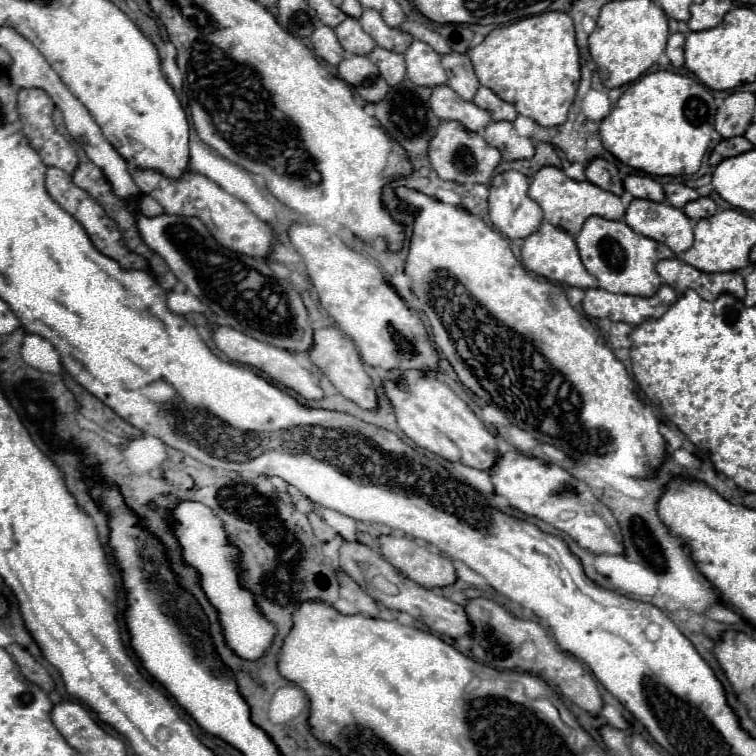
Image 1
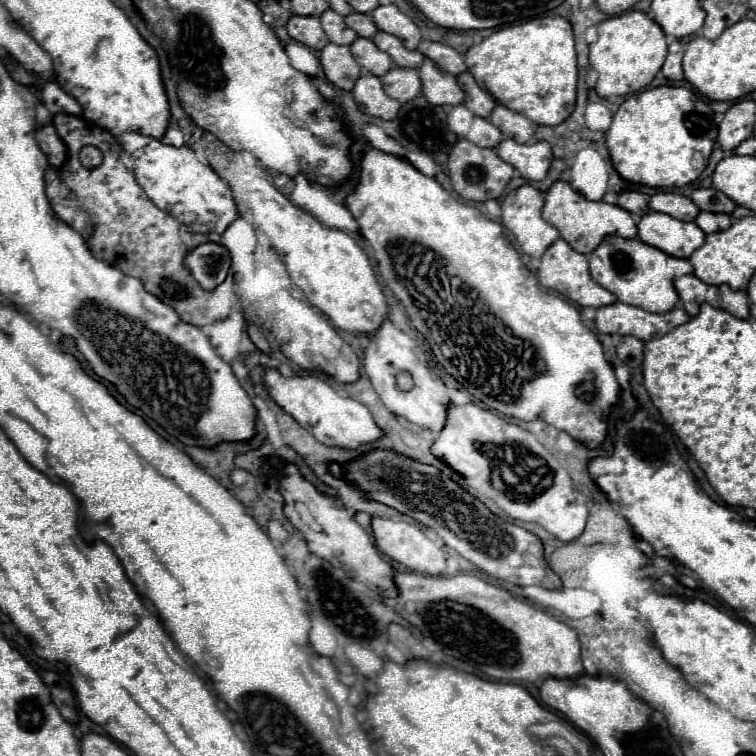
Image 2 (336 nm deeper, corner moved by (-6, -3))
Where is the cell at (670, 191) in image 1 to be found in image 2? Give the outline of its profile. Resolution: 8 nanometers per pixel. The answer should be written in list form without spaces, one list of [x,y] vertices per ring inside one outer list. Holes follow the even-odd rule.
[[[694,189],[690,199],[700,207],[700,211],[714,211],[714,213],[732,213],[736,203],[732,199],[728,199],[724,193],[716,191],[716,189]]]

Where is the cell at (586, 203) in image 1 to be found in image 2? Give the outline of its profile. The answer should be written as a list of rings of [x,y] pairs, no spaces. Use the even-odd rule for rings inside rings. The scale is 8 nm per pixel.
[[[556,181],[546,191],[546,203],[544,203],[542,217],[560,231],[562,239],[574,251],[580,251],[584,255],[592,253],[598,247],[598,243],[602,241],[602,237],[606,237],[606,235],[618,233],[624,239],[636,237],[636,221],[634,221],[632,213],[624,211],[618,205],[610,205],[604,201],[590,201],[584,195],[580,195],[578,191],[574,191],[570,187],[570,183],[566,183],[566,181]]]

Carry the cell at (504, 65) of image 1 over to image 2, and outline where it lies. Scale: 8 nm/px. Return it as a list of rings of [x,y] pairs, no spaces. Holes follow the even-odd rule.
[[[560,15],[503,26],[480,45],[470,47],[466,65],[498,103],[538,125],[560,125],[574,111],[578,81],[574,33],[570,21]]]

